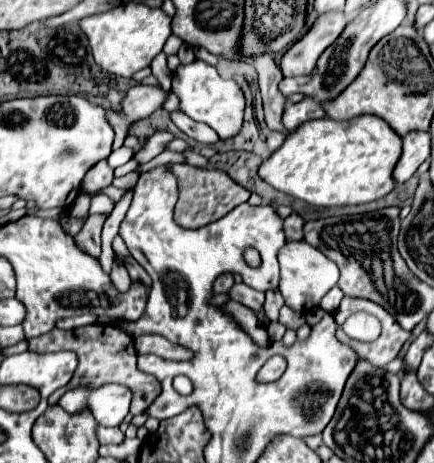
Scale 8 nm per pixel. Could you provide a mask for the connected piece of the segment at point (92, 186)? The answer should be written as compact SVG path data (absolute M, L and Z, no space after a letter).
M101 160L97 166L93 166L87 176L83 178L83 188L87 192L95 192L99 188L109 186L113 180L113 168L107 164L107 160Z

